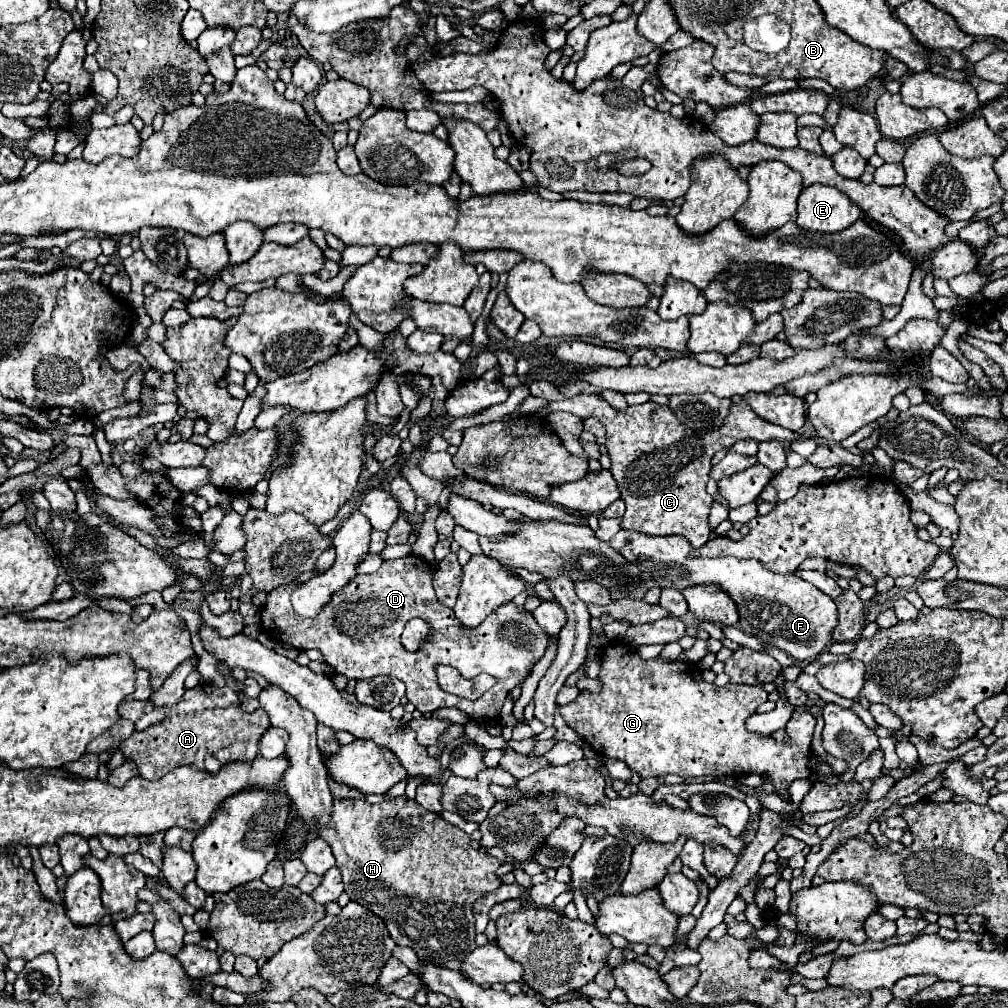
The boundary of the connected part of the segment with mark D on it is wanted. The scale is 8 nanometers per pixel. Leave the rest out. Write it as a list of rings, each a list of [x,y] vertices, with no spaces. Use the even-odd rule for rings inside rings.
[[[415,555],[383,561],[375,573],[359,575],[347,583],[343,591],[337,591],[331,597],[331,603],[327,603],[327,607],[323,607],[323,611],[313,619],[303,619],[299,615],[295,619],[295,611],[289,601],[295,587],[283,585],[267,593],[267,603],[261,611],[261,627],[273,641],[289,643],[299,651],[321,651],[335,673],[345,675],[347,679],[359,681],[377,675],[399,677],[407,685],[407,699],[421,713],[431,713],[441,707],[457,707],[479,723],[485,723],[479,715],[497,719],[507,693],[525,679],[531,667],[543,657],[549,635],[537,625],[525,607],[517,607],[515,603],[505,603],[495,609],[477,629],[463,627],[453,609],[437,601],[433,574],[431,563]],[[413,617],[421,617],[433,629],[429,643],[417,653],[409,653],[399,641],[405,623]],[[437,665],[451,665],[467,679],[479,673],[489,673],[497,679],[497,685],[477,701],[453,697],[439,687]]]

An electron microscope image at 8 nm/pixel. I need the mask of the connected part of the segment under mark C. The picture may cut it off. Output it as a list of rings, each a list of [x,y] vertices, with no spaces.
[[[575,395],[571,399],[551,401],[547,403],[547,409],[569,411],[581,419],[593,415],[605,425],[607,451],[613,461],[611,473],[619,483],[621,497],[627,505],[625,515],[621,517],[623,529],[647,535],[683,535],[693,549],[703,547],[711,535],[707,517],[713,499],[705,489],[711,471],[711,457],[721,449],[729,449],[739,439],[777,439],[785,443],[799,439],[797,433],[759,419],[759,415],[755,415],[755,411],[751,411],[743,401],[731,407],[721,429],[705,435],[689,431],[667,405],[657,403],[643,403],[617,411],[597,395]]]

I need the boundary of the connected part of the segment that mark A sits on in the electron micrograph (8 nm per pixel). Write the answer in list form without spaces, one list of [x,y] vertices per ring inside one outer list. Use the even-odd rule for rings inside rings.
[[[201,683],[195,689],[187,689],[183,699],[171,707],[171,711],[163,717],[163,721],[147,727],[145,731],[135,731],[127,741],[121,743],[121,753],[125,759],[131,759],[139,767],[139,775],[145,779],[161,779],[169,771],[181,765],[195,765],[199,771],[205,771],[205,757],[213,755],[221,765],[233,763],[233,761],[251,761],[257,757],[259,751],[259,739],[263,731],[269,729],[269,715],[263,709],[257,709],[253,713],[245,713],[239,707],[239,697],[231,687],[215,687],[211,683]]]

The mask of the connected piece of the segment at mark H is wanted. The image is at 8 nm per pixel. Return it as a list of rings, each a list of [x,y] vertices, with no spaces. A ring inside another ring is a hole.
[[[395,797],[379,805],[333,799],[331,813],[331,823],[325,827],[317,825],[317,835],[331,845],[337,869],[343,877],[345,893],[351,901],[373,911],[385,923],[391,939],[397,945],[411,947],[421,961],[447,969],[459,969],[463,959],[477,947],[475,919],[471,913],[473,903],[477,897],[487,895],[501,885],[495,871],[503,865],[503,861],[473,849],[471,837],[465,831],[407,797]]]

